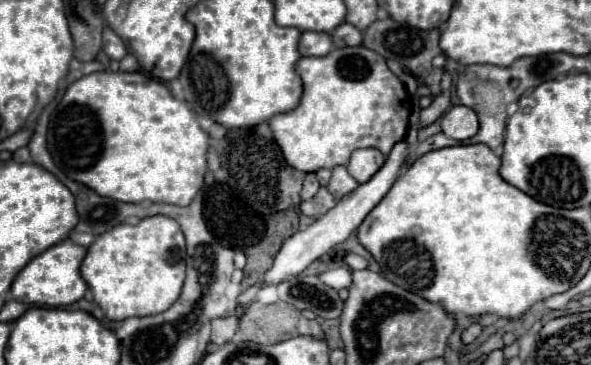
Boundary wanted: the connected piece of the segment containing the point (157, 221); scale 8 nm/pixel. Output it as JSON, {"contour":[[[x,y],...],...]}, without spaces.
{"contour":[[[155,215],[141,219],[139,225],[117,225],[99,235],[87,249],[81,275],[87,281],[95,303],[111,321],[147,317],[167,311],[185,281],[185,239],[179,223],[171,217]]]}

